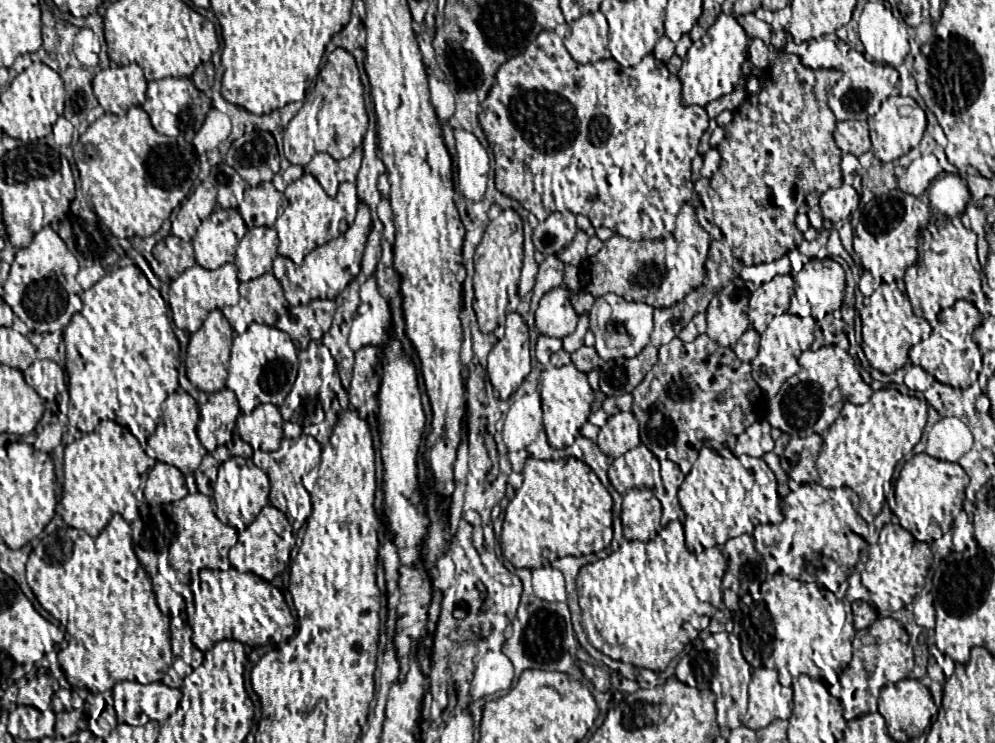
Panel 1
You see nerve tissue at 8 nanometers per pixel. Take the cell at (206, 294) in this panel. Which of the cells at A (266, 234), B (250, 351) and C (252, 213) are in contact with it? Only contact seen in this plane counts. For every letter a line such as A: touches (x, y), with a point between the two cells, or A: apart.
A: touches (236, 272)
B: apart
C: apart

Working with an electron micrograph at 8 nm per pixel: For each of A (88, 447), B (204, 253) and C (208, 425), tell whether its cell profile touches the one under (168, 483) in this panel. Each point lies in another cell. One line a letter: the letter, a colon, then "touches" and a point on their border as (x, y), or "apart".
A: touches (145, 482)
B: apart
C: apart

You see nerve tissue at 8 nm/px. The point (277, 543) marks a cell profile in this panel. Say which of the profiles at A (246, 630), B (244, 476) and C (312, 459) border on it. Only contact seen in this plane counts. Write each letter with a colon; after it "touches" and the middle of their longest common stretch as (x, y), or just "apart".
A: touches (249, 572)
B: touches (255, 518)
C: touches (285, 515)

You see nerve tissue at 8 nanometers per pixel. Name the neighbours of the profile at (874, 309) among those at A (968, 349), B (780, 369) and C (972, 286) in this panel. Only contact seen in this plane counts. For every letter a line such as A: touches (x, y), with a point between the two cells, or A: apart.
A: touches (919, 342)
B: apart
C: touches (911, 305)

